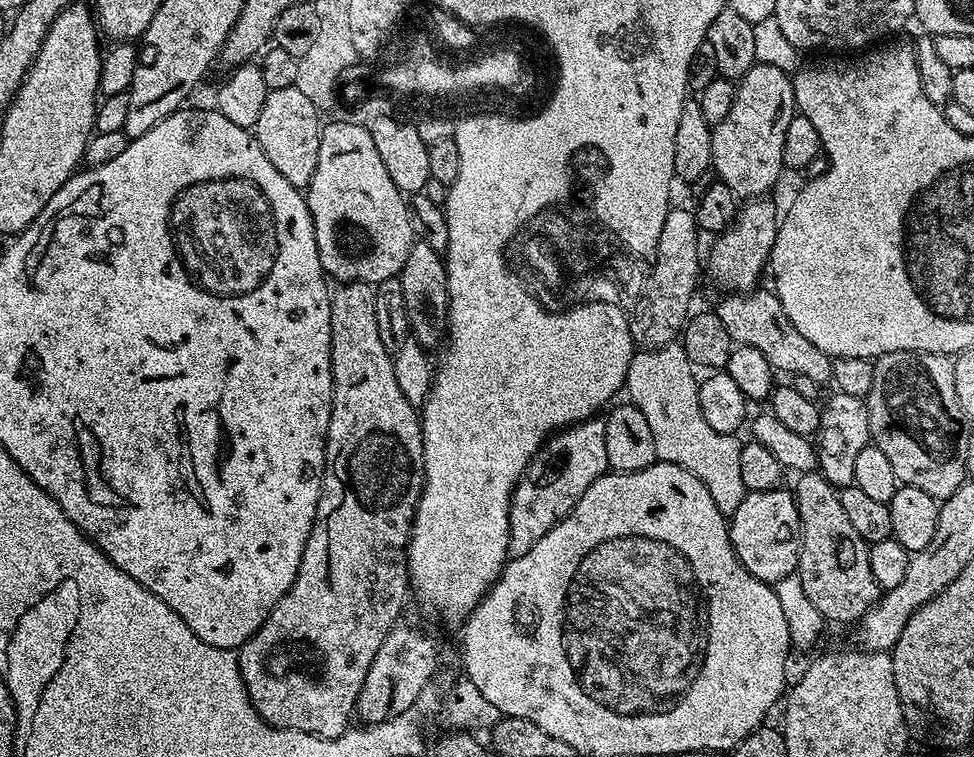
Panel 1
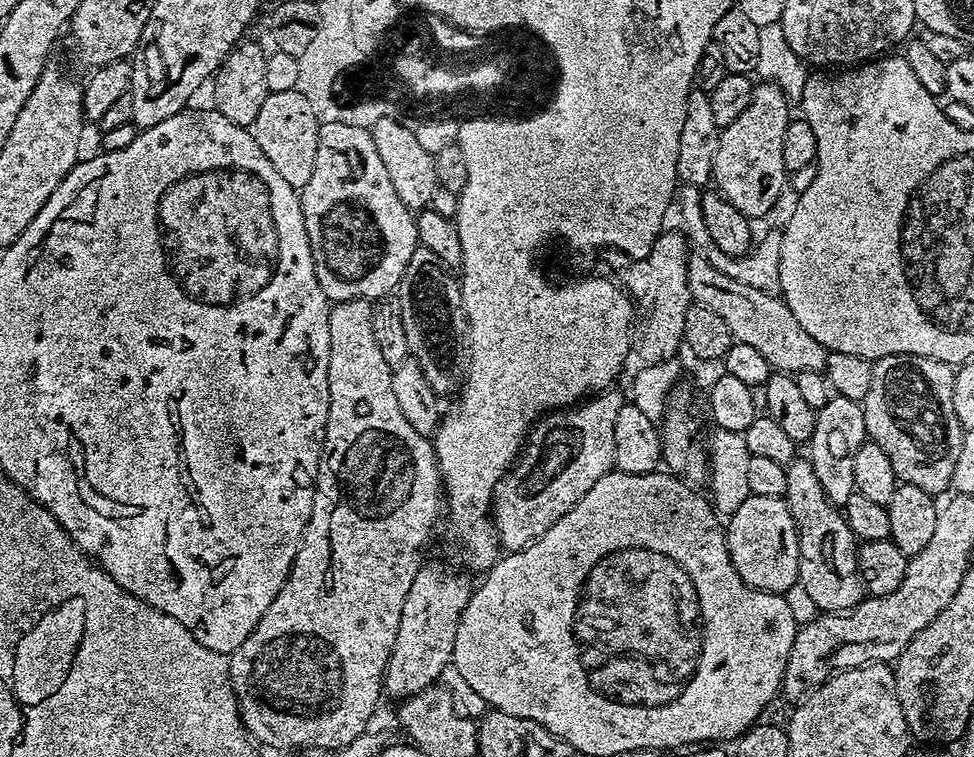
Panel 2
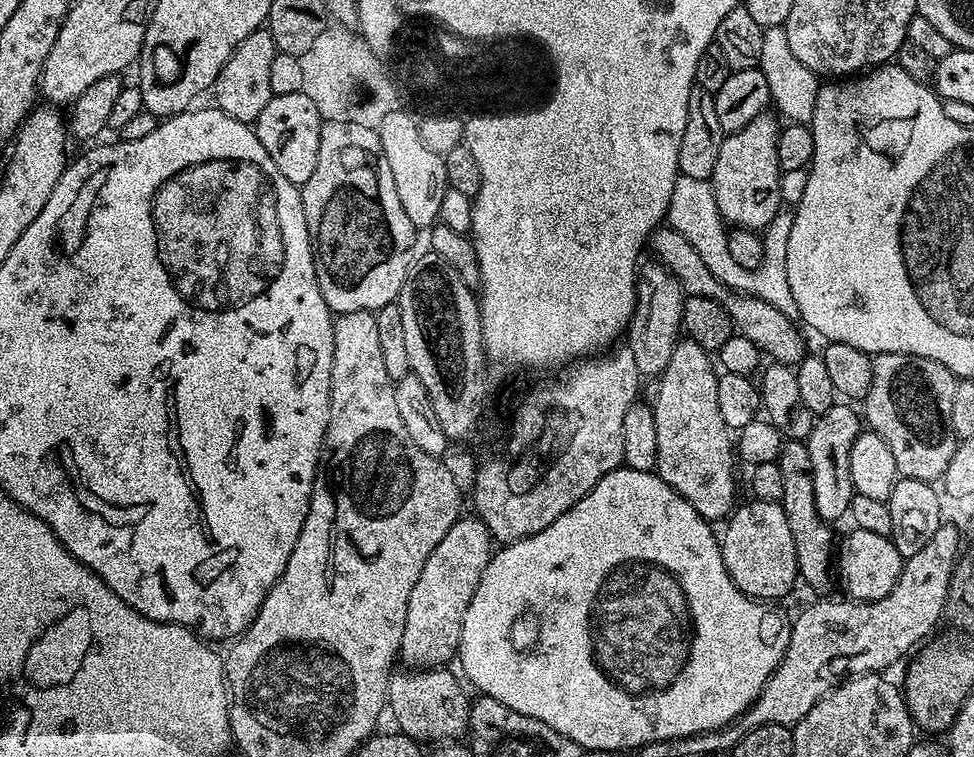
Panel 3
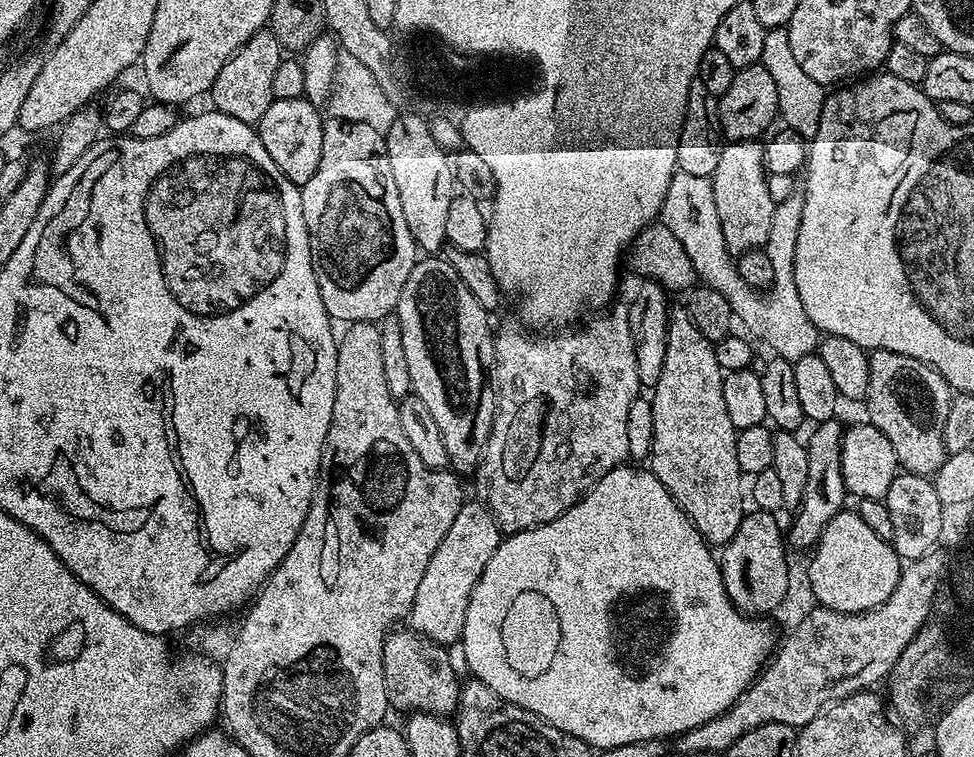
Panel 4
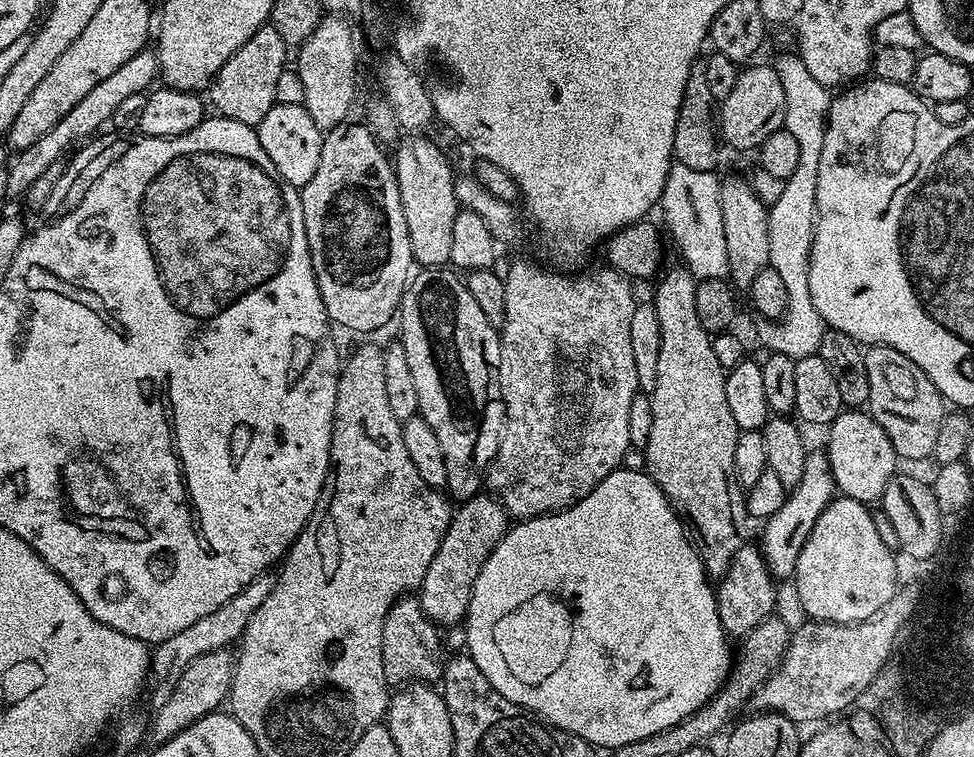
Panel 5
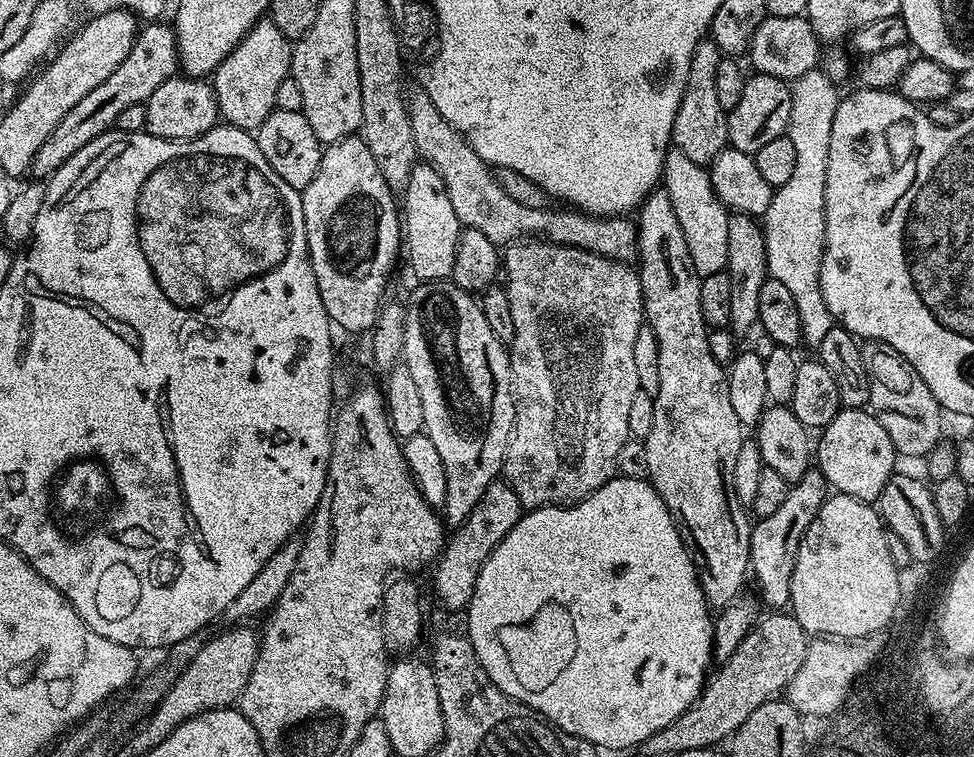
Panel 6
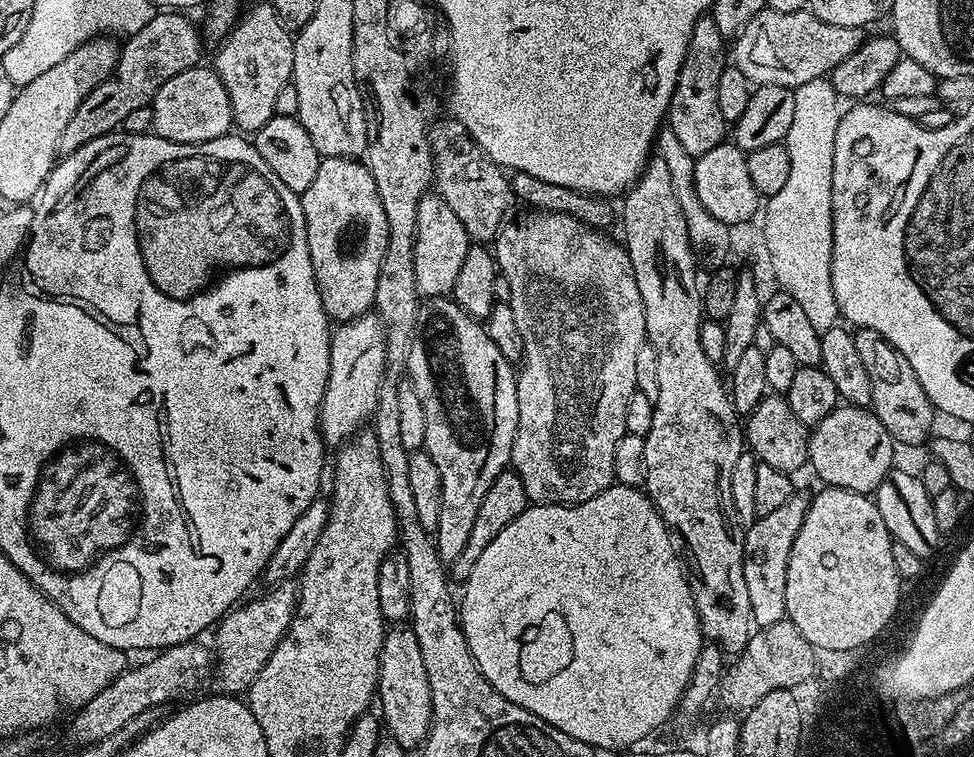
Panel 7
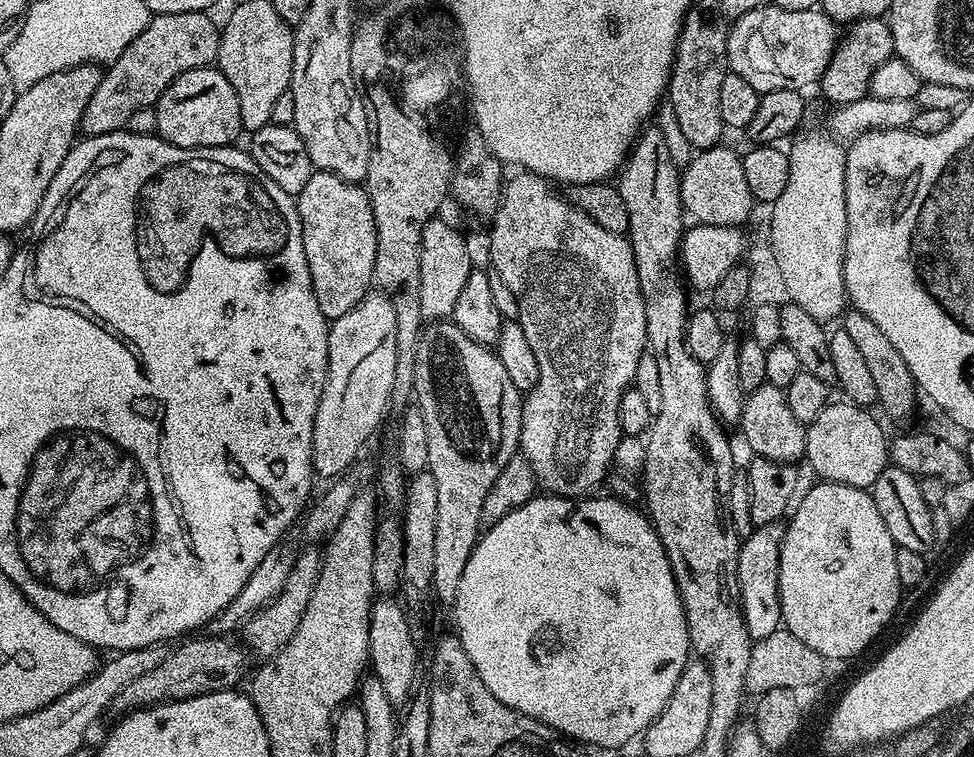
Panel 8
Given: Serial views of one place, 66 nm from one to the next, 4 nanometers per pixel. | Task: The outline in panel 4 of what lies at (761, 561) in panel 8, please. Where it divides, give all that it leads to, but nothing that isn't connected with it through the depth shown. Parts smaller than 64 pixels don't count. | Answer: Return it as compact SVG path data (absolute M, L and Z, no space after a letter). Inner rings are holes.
M839 419L822 420L815 425L816 428L809 436L806 436L808 445L808 461L806 462L806 490L800 499L800 507L795 509L792 525L786 528L786 544L789 549L808 548L811 549L819 540L822 530L838 513L845 511L844 496L846 489L842 478L842 438L844 437L845 425L839 424Z

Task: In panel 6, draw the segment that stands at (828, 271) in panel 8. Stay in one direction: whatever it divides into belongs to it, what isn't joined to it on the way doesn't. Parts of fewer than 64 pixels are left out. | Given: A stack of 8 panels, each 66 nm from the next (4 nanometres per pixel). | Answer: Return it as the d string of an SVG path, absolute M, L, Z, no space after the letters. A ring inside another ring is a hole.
M819 67L791 81L792 101L786 135L798 150L794 175L786 186L778 188L762 217L764 244L767 246L769 271L798 302L805 345L818 346L834 326L826 298L820 289L820 263L824 253L824 191L826 190L826 158L830 156L830 130L834 122L838 95L837 85Z

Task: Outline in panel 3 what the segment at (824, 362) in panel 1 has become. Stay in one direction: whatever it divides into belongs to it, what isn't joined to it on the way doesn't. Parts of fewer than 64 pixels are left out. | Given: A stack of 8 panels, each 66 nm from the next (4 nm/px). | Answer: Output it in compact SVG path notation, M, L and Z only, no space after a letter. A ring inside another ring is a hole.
M671 226L657 228L650 237L650 252L651 248L653 254L656 255L653 257L679 282L685 297L697 296L718 301L732 320L733 329L739 335L750 338L750 342L758 345L765 357L771 358L777 364L793 366L804 359L806 355L804 336L796 329L797 321L789 313L778 310L770 302L759 300L757 296L745 296L732 291L725 284L720 284L718 278L714 278L714 274L710 274L706 262L702 262L698 250L694 250L694 246L690 246L690 242L686 242L686 238L682 238L682 234L678 234L678 230L674 230Z

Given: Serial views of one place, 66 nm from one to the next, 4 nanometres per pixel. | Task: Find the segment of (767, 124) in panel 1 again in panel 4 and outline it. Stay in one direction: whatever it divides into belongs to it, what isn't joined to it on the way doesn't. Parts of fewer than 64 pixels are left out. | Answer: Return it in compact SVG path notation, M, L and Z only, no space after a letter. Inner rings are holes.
M737 140L725 143L720 149L718 166L710 179L714 190L714 206L718 209L718 222L722 226L722 238L726 242L728 255L739 258L748 252L763 249L768 241L777 206L777 202L770 194L769 174L765 167L763 143L760 140Z

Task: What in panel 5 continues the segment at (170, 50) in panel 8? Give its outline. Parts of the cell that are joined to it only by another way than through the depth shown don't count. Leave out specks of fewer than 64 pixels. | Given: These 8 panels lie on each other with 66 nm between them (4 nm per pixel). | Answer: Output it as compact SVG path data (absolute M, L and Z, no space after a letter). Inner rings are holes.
M145 50L134 54L130 62L118 66L118 70L110 74L110 78L98 82L98 86L94 86L94 90L90 90L90 94L86 94L86 98L82 98L82 102L78 102L78 106L74 106L74 110L70 110L70 114L63 116L49 132L42 134L38 142L30 142L30 146L19 149L15 153L16 157L8 168L9 194L16 198L23 197L28 188L34 186L34 182L38 182L42 174L46 174L50 162L61 159L65 155L63 152L74 144L79 145L95 137L99 133L96 131L103 124L107 125L111 121L114 110L118 110L118 106L124 99L130 98L130 94L147 93L157 83L159 71L160 63L156 61L155 51Z

